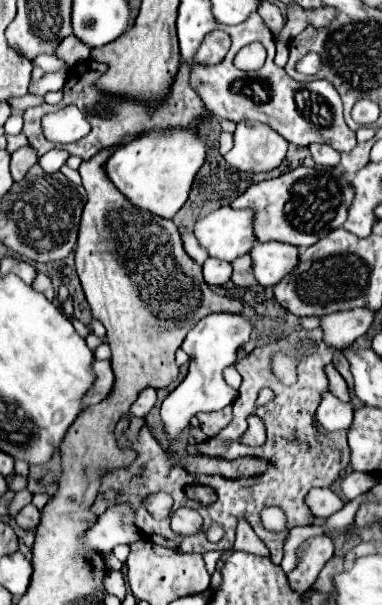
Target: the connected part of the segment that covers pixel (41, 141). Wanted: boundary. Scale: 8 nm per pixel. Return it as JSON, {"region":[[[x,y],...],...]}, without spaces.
{"region":[[[50,104],[34,106],[34,108],[28,108],[28,110],[24,112],[24,130],[22,130],[22,132],[28,136],[28,142],[38,150],[38,156],[46,154],[46,152],[52,150],[52,148],[58,148],[58,144],[52,144],[52,142],[48,142],[48,140],[44,138],[42,128],[40,128],[40,118],[42,118],[44,114],[48,114],[48,112],[52,112],[52,106],[50,106]]]}

